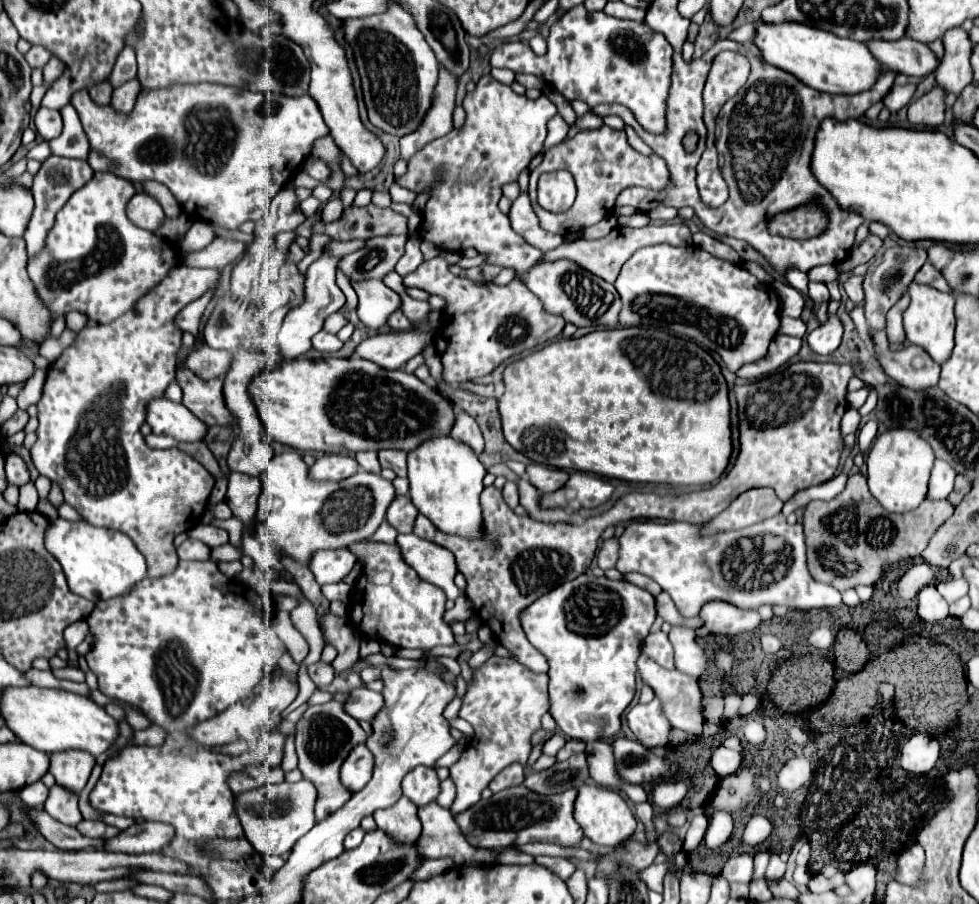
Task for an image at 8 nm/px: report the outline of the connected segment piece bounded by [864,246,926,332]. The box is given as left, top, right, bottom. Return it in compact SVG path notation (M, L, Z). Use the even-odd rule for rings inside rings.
M900 246L898 256L892 258L892 248L888 248L882 258L876 258L872 268L864 276L864 312L866 312L866 322L870 328L884 330L886 328L886 314L888 310L900 300L900 296L908 290L912 284L916 272L924 266L926 262L926 250L922 248L912 248L912 246Z

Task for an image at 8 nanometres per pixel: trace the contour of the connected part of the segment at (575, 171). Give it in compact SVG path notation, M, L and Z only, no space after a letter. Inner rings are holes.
M602 126L600 130L580 132L574 138L562 140L560 144L548 148L544 152L542 162L530 172L528 194L532 200L534 212L540 218L540 226L544 230L548 230L552 234L560 234L560 236L574 236L574 234L582 232L584 228L606 218L606 214L610 214L614 208L616 196L624 188L630 188L630 186L642 186L642 188L654 190L654 192L668 190L672 186L670 170L660 156L656 156L656 154L642 156L640 152L636 152L626 142L624 130L612 130L608 126ZM550 170L568 170L568 172L572 172L572 176L576 180L578 196L576 196L574 206L566 212L550 212L550 210L544 210L542 206L538 206L538 202L536 202L536 182L542 172L550 172Z

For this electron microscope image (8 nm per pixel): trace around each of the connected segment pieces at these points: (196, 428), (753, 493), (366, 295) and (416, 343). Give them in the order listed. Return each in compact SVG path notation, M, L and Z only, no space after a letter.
M166 396L154 398L148 404L146 422L150 424L154 434L168 434L180 442L198 442L208 426L182 404L168 400Z
M752 488L746 490L742 496L738 496L714 520L710 520L706 532L742 530L768 516L774 516L774 512L780 510L782 510L782 500L776 496L772 488Z
M366 280L352 284L358 294L358 318L368 328L382 328L388 318L400 310L400 296L390 290L382 280Z
M396 332L396 334L378 334L366 338L354 350L354 356L370 360L384 370L398 370L410 358L422 352L424 344L432 342L432 332Z

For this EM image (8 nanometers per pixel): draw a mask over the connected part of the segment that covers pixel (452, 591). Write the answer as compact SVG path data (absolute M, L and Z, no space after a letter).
M398 534L396 542L402 548L404 560L418 572L422 580L442 588L448 600L456 600L460 596L460 590L454 584L454 576L458 572L456 558L450 550L422 540L416 534Z

